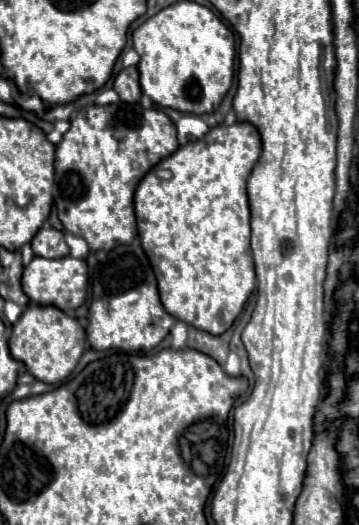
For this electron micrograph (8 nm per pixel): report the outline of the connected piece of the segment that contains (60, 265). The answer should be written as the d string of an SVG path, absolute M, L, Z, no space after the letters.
M33 257L33 261L25 267L21 277L23 293L29 297L31 303L37 305L53 305L65 313L73 313L79 305L85 301L87 293L87 263L83 259L73 257L61 257L61 259L45 259L45 257Z

